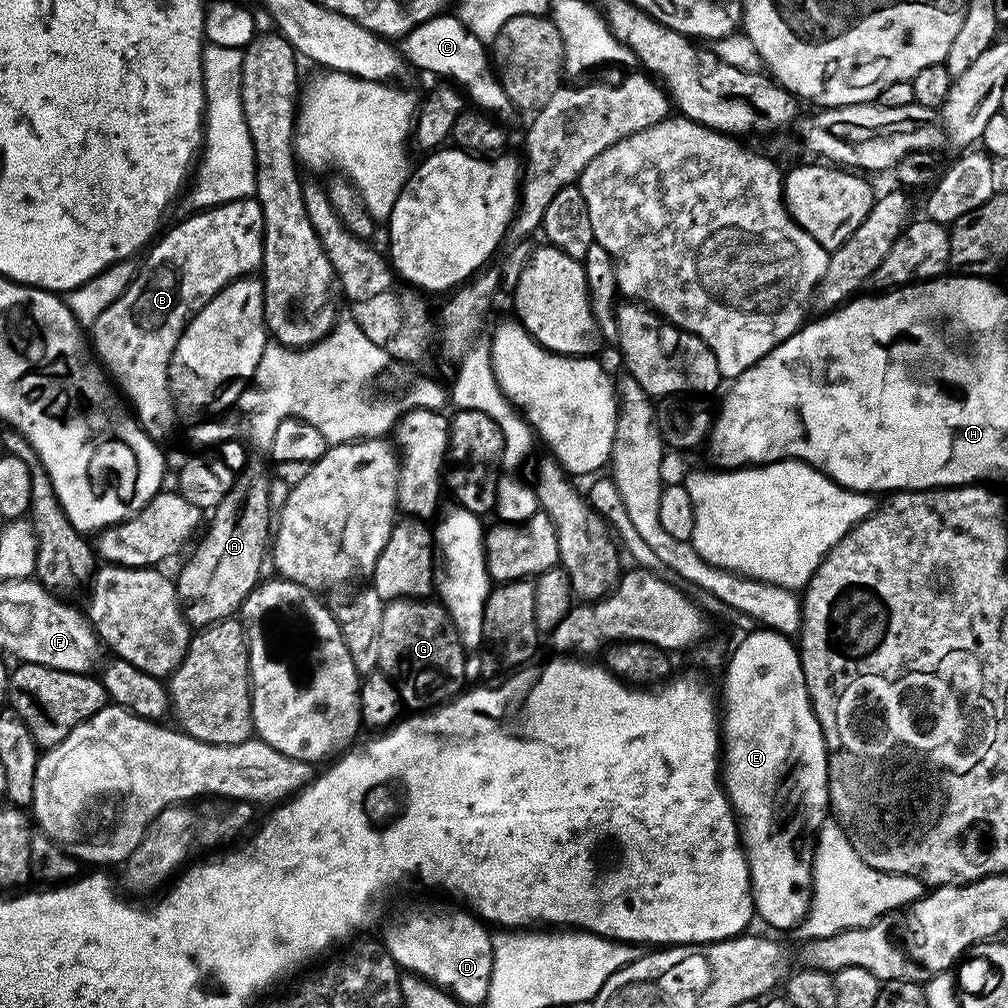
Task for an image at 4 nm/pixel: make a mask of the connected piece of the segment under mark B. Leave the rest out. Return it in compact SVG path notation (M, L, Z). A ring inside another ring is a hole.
M255 198L231 200L217 208L196 210L191 214L193 216L174 225L168 233L165 231L147 249L148 257L141 262L140 268L138 264L124 293L110 302L110 306L106 306L90 326L90 344L95 359L100 361L113 385L122 393L145 434L157 442L164 442L178 421L172 391L168 388L168 367L184 327L196 317L202 306L206 306L206 302L210 302L210 298L214 298L214 294L238 277L255 273L264 263L264 219Z

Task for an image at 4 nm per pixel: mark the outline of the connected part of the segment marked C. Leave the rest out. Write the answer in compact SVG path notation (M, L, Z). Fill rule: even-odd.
M441 14L434 19L417 26L401 41L401 55L412 67L440 74L442 78L452 79L461 87L466 86L473 102L479 109L494 115L497 119L510 120L516 115L516 109L502 90L500 81L493 74L490 58L485 43L478 39L457 15ZM500 117L500 118L498 118Z

